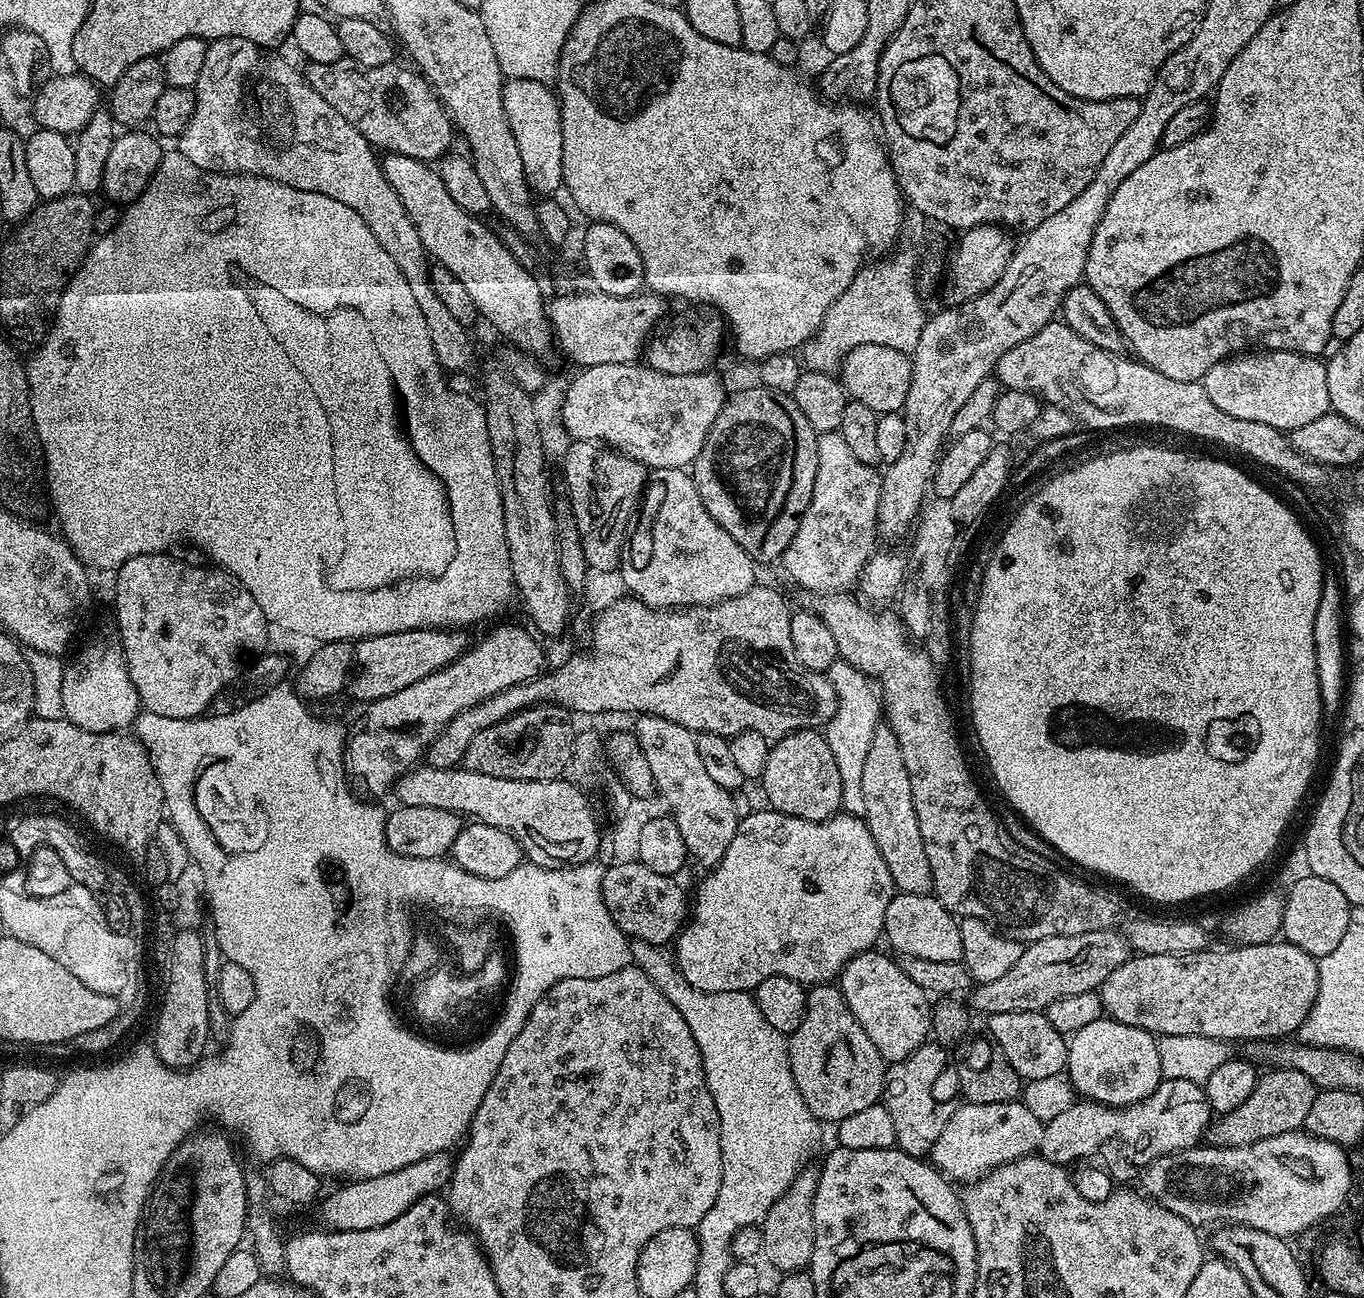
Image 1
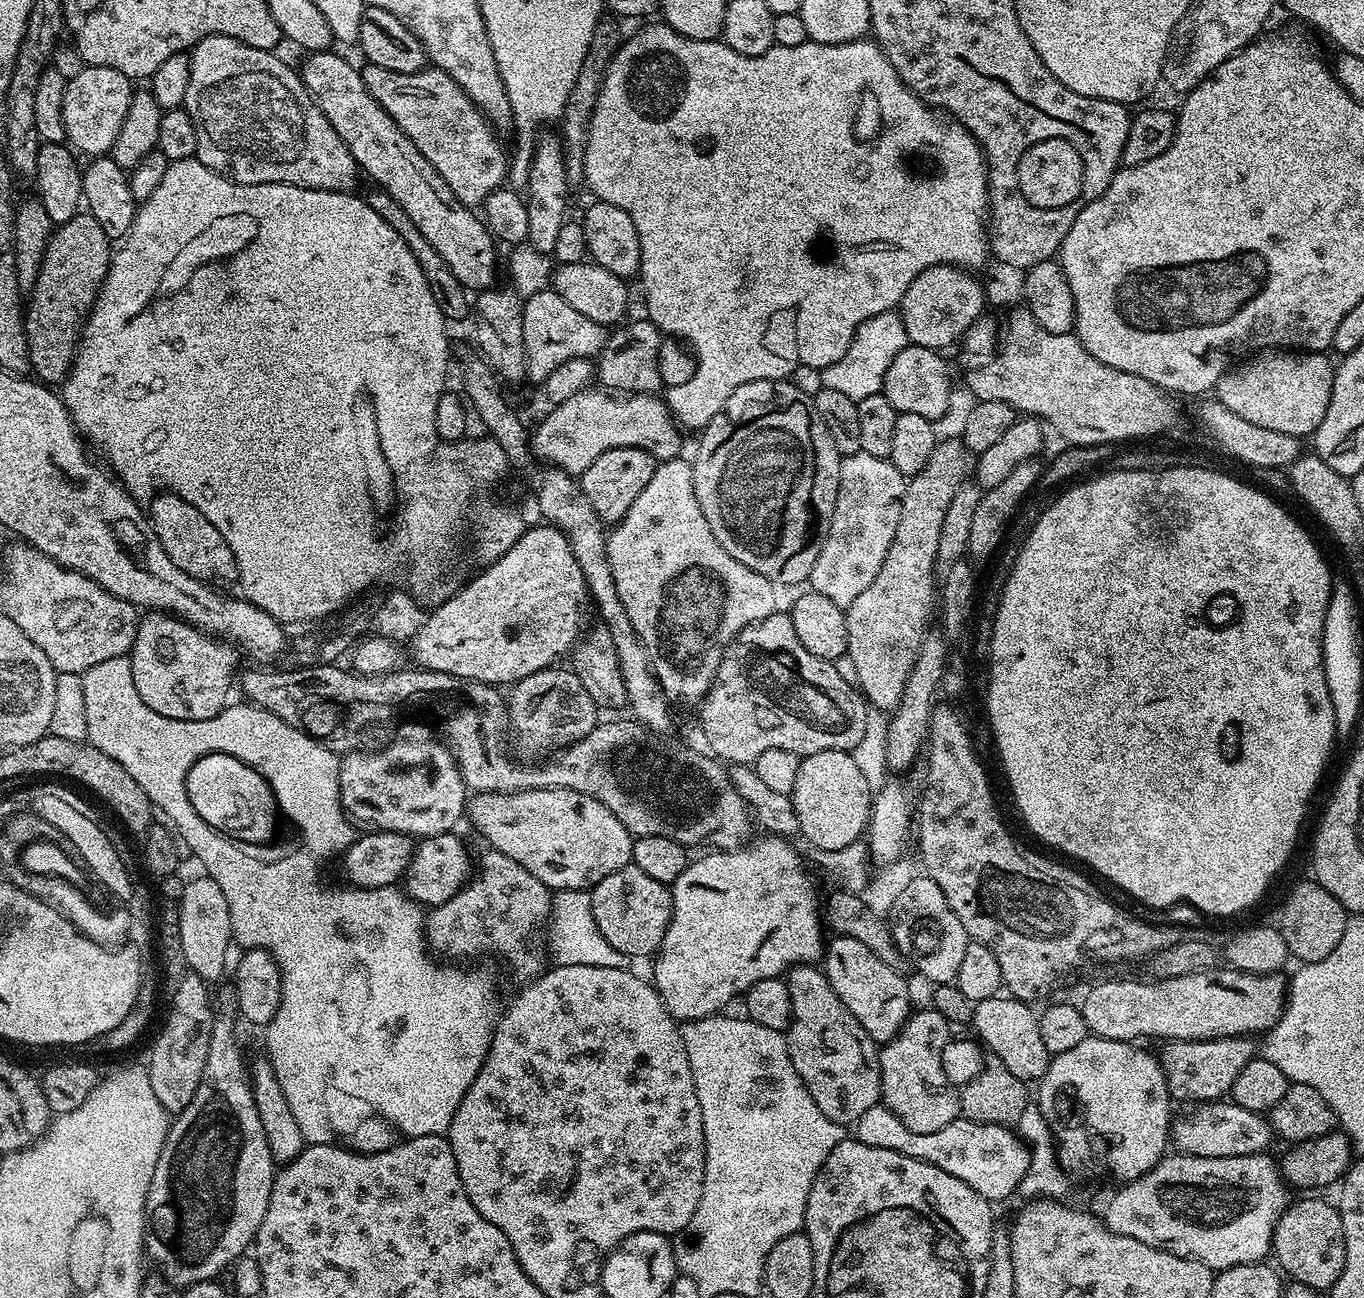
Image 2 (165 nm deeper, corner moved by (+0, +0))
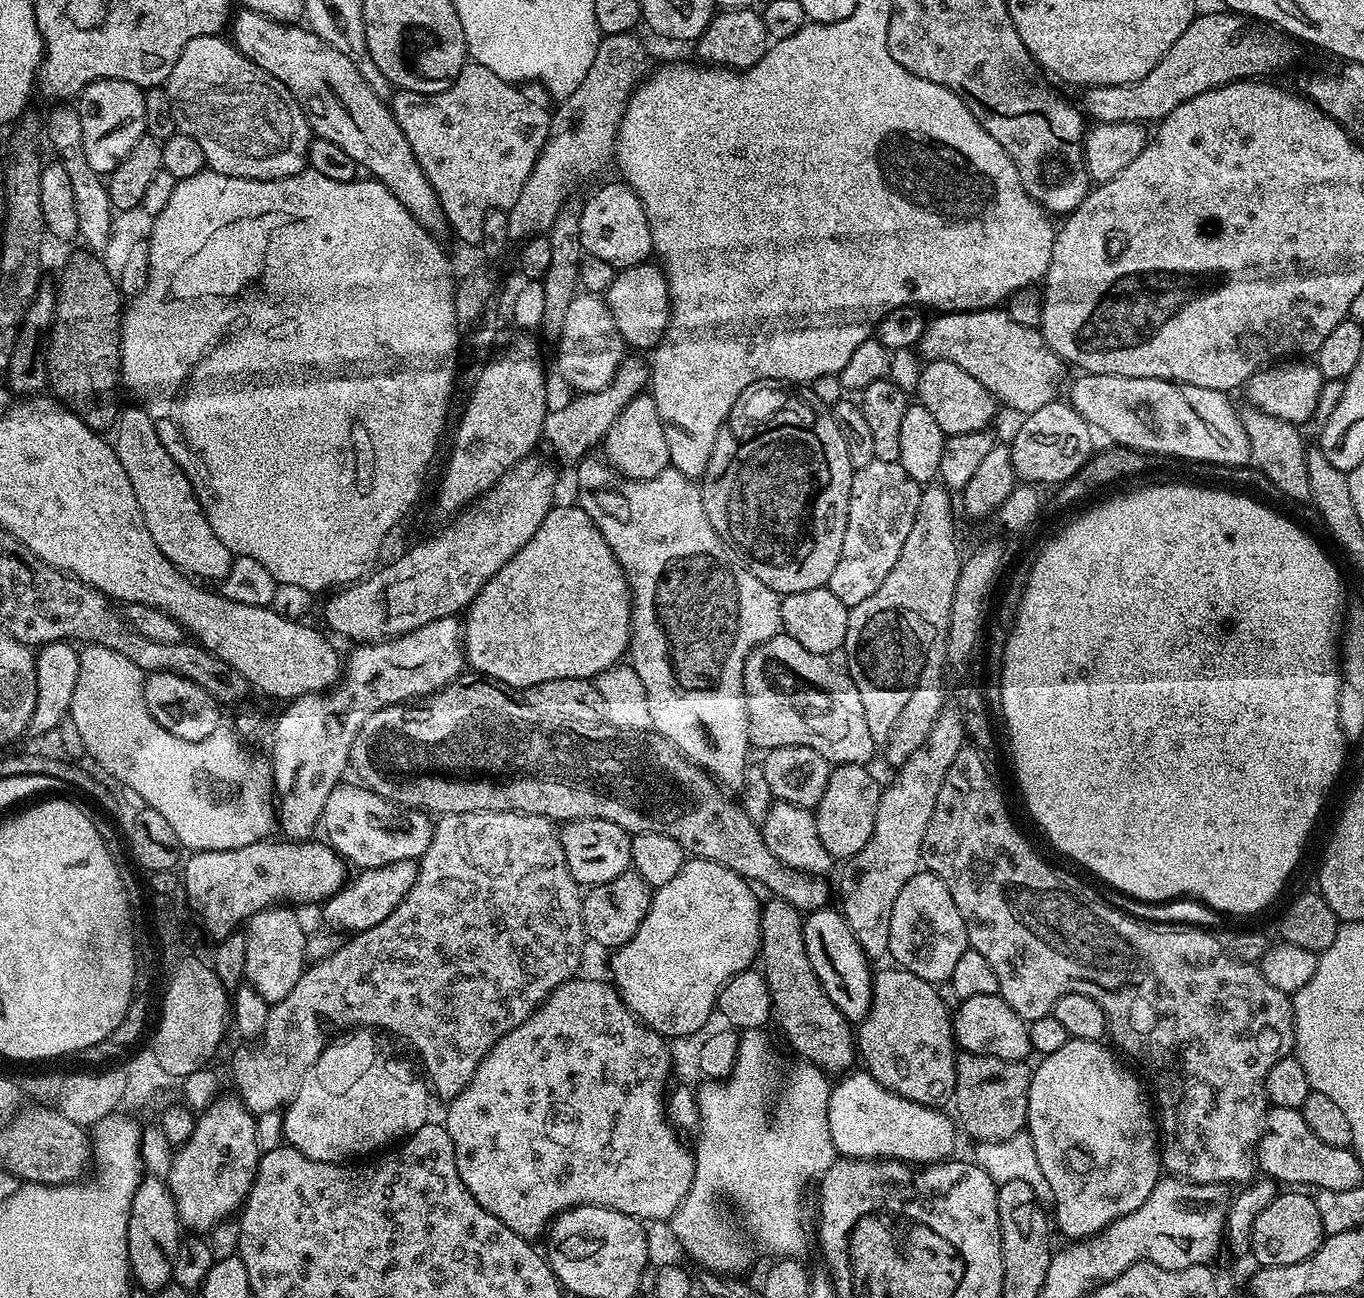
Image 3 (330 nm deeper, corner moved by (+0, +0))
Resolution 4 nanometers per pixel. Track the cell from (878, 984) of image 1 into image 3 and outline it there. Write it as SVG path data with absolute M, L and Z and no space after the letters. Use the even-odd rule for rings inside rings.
M835 907L820 908L816 912L804 916L804 937L806 938L806 954L810 954L810 966L814 966L814 974L818 974L818 982L822 982L822 990L830 994L830 1002L842 1010L849 1022L859 1022L872 1005L872 978L874 968L870 959L859 945L858 938L844 919L844 913Z

